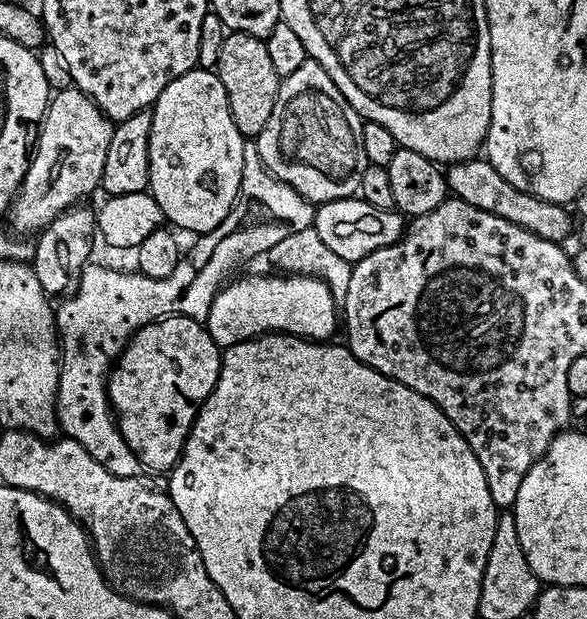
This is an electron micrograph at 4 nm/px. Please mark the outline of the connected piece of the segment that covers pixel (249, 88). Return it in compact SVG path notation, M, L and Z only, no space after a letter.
M229 32L220 45L216 74L220 77L220 85L224 85L224 93L228 93L228 109L232 109L236 129L240 129L244 137L257 137L264 125L268 125L268 117L272 117L272 105L276 105L280 82L268 57L266 41L248 33Z

